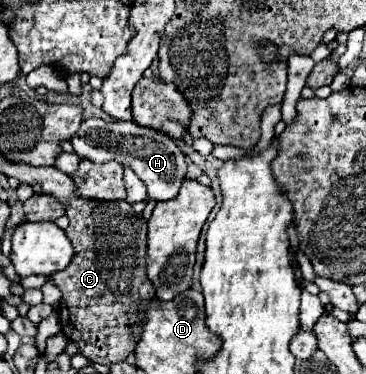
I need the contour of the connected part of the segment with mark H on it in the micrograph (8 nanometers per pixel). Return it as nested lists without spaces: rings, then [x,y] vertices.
[[[87,118],[81,122],[79,130],[71,136],[73,150],[79,158],[89,158],[91,162],[127,162],[133,172],[145,182],[147,198],[155,202],[165,202],[179,194],[179,186],[187,174],[187,160],[183,150],[167,136],[151,128],[143,128],[135,122],[105,122],[101,118]]]

